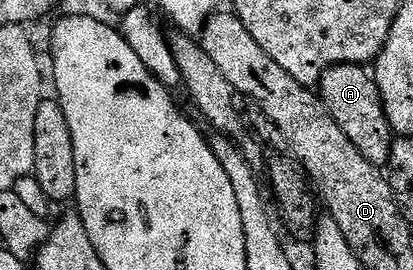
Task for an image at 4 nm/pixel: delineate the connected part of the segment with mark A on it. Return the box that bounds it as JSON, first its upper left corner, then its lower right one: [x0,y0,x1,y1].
[319,65,395,166]

